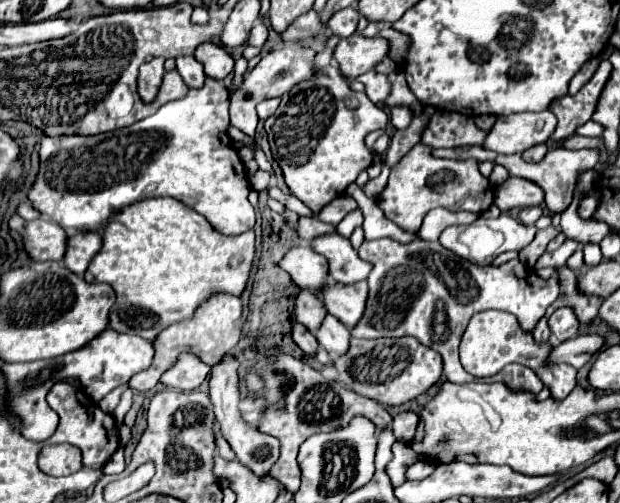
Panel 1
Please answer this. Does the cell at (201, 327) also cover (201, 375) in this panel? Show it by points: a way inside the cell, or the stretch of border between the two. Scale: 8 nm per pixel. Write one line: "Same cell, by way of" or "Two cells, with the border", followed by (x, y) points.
Two cells, with the border (160, 381), (163, 373), (171, 369), (179, 360), (179, 357), (186, 352), (194, 353), (201, 361), (204, 361), (212, 368)

